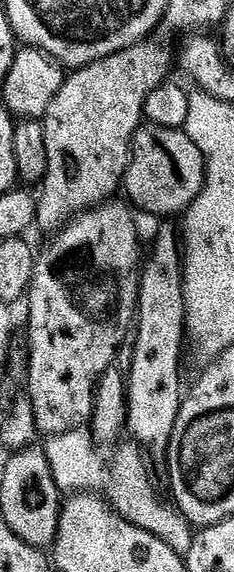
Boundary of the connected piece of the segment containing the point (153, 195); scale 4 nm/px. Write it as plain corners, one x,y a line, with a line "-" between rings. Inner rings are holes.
148,123
142,124
133,137
133,145
129,149
129,166
123,182
123,193
126,193
124,196
131,202
134,210
142,209
145,213
165,217
161,219
173,219
176,213
177,216
184,214
185,210
191,207
191,203
195,203
204,182
205,157
199,151
199,147
195,147
195,143
191,143
191,139
185,134
184,129
168,129

